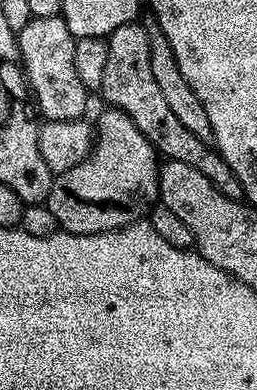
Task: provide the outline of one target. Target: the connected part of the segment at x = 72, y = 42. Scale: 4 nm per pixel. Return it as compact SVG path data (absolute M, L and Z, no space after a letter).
M63 16L33 17L18 31L18 61L24 70L35 108L44 121L78 121L85 116L84 108L88 105L90 93L85 89L74 67L76 42L77 38L72 36L70 27L64 21Z

